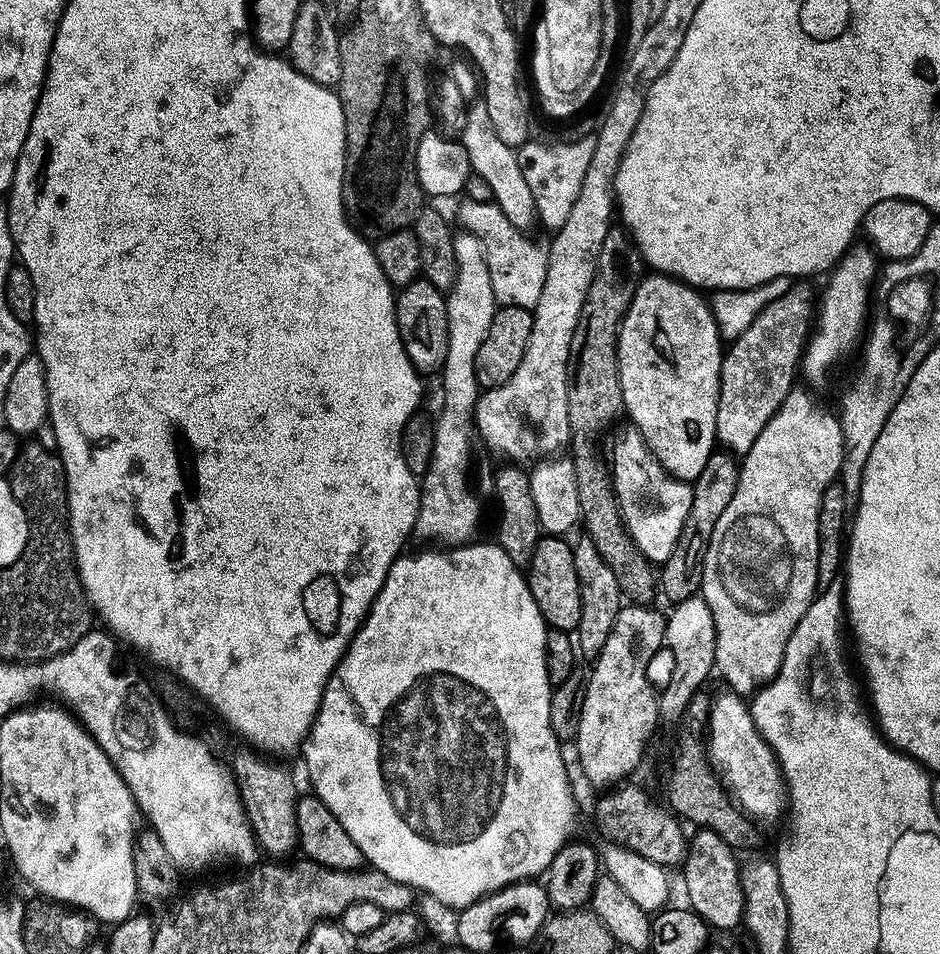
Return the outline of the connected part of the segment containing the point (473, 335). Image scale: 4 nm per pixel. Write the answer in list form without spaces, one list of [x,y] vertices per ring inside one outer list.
[[[467,230],[454,242],[458,254],[456,285],[447,293],[450,322],[450,350],[444,363],[444,413],[435,421],[436,445],[430,470],[422,478],[420,513],[415,535],[433,540],[436,546],[468,546],[480,532],[480,504],[468,485],[468,463],[472,460],[473,422],[476,404],[482,395],[476,377],[476,363],[490,335],[498,311],[494,282],[491,281],[487,250],[482,241]]]

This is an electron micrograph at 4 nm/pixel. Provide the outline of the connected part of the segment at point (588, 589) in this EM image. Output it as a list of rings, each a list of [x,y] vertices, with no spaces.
[[[587,534],[581,535],[580,541],[575,541],[574,564],[578,566],[578,582],[582,586],[582,598],[579,601],[582,614],[578,618],[580,622],[578,652],[583,659],[585,656],[589,662],[595,662],[604,651],[607,639],[614,631],[621,609],[625,607],[626,597],[614,570],[610,570],[606,558],[602,558],[598,546],[594,546],[594,542]]]

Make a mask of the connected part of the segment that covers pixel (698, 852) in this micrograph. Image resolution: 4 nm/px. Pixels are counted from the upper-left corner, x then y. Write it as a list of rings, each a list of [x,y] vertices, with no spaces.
[[[703,830],[695,834],[697,836],[691,837],[690,855],[683,869],[687,903],[691,911],[697,912],[707,922],[709,929],[732,932],[745,923],[744,908],[747,904],[741,880],[742,864],[736,861],[737,853],[718,834]]]

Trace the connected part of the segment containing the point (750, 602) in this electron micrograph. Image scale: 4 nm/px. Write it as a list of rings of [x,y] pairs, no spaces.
[[[793,390],[786,398],[782,410],[762,430],[758,442],[743,457],[740,469],[740,481],[738,482],[738,494],[734,494],[734,502],[730,502],[726,514],[718,518],[718,526],[714,530],[714,538],[710,542],[710,550],[704,559],[704,586],[702,589],[703,600],[706,601],[714,616],[717,626],[717,660],[716,668],[718,676],[729,684],[731,691],[737,696],[751,697],[760,691],[766,684],[771,684],[773,678],[782,670],[782,662],[786,658],[786,646],[790,638],[796,633],[796,627],[806,618],[806,610],[816,601],[819,586],[819,562],[820,562],[820,511],[822,510],[822,498],[831,484],[841,479],[844,458],[844,436],[839,419],[835,415],[827,416],[816,405],[816,400],[808,392]]]

